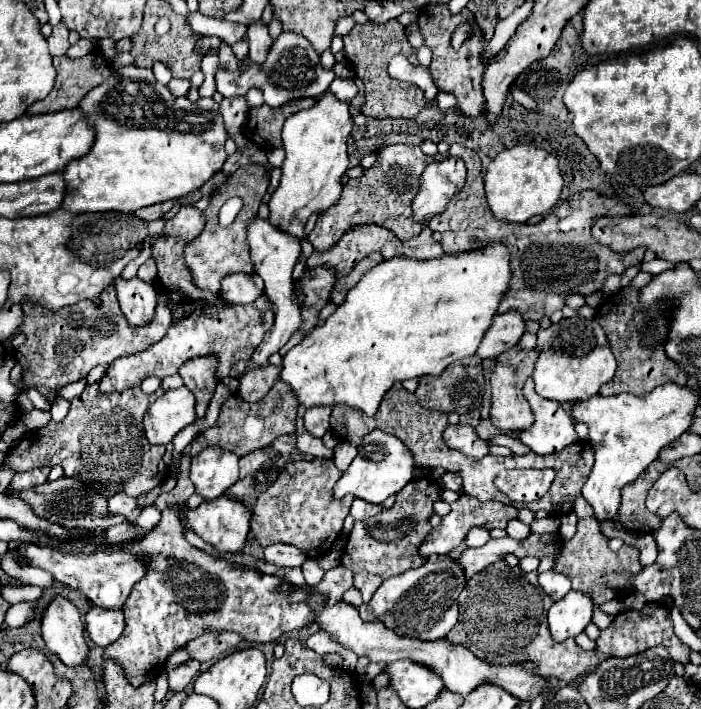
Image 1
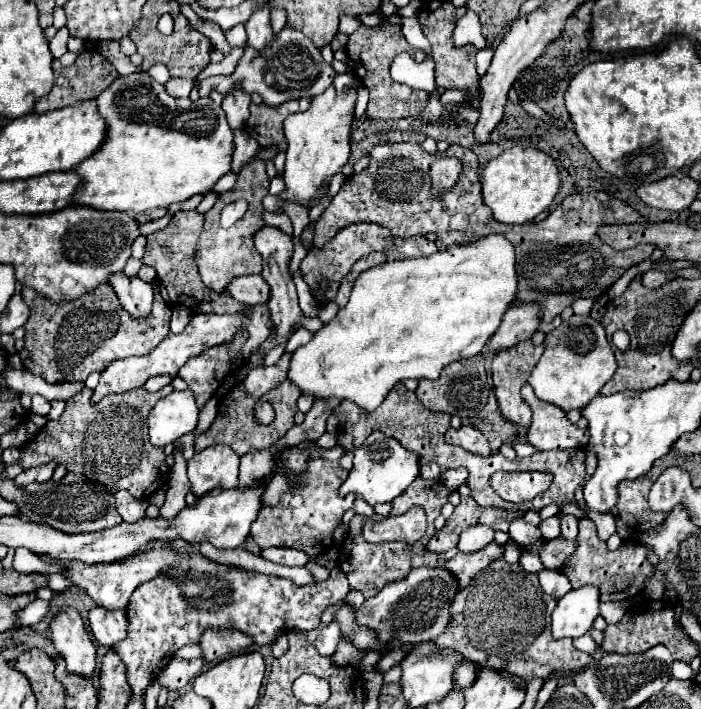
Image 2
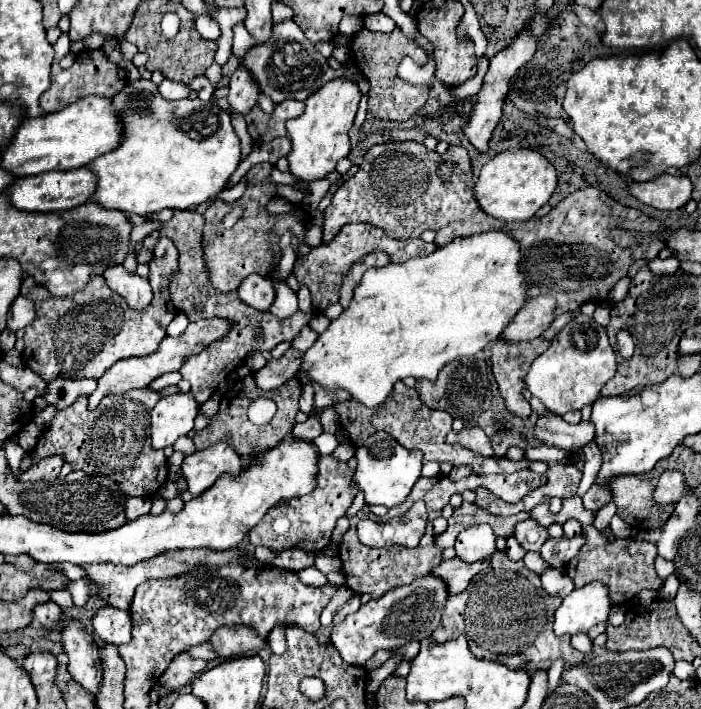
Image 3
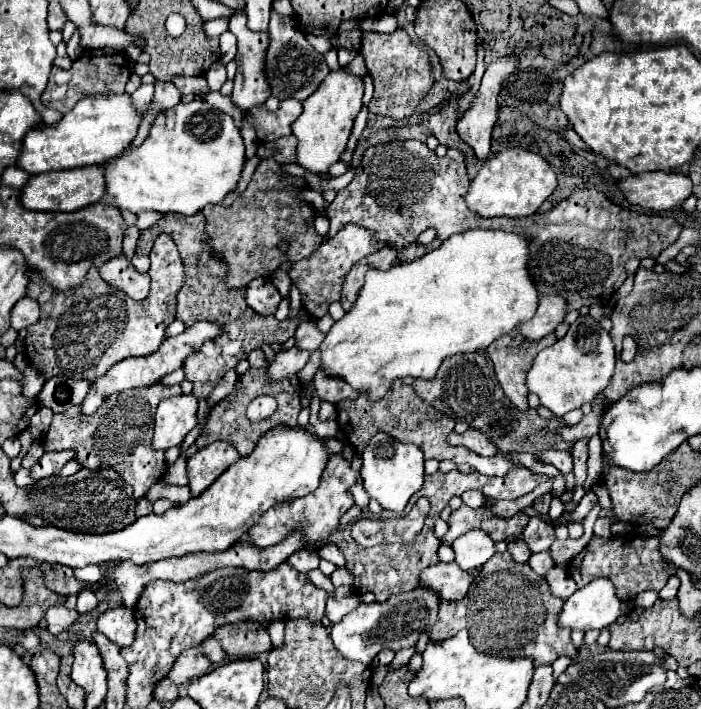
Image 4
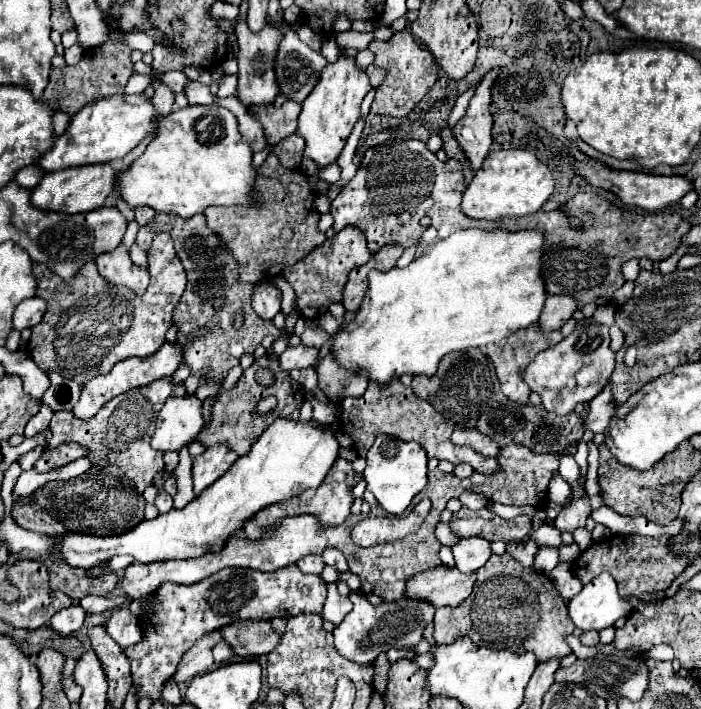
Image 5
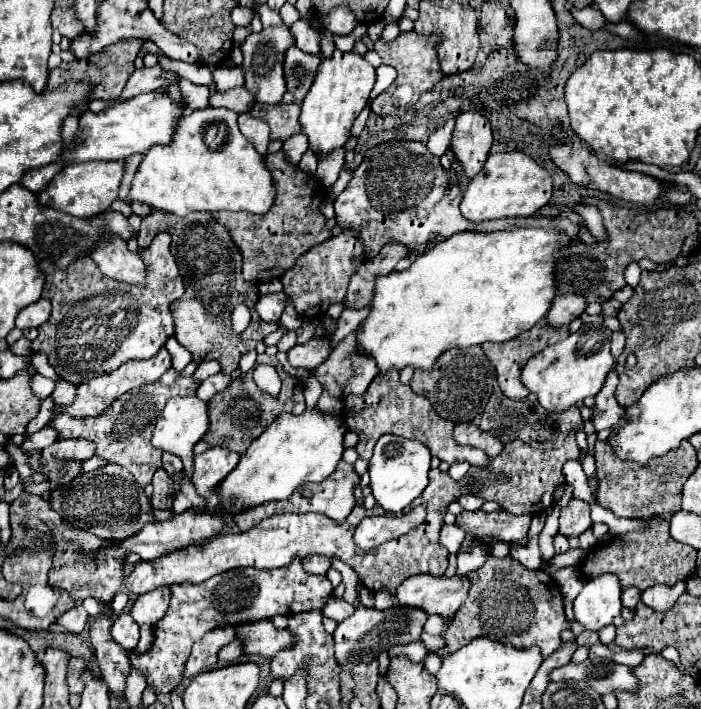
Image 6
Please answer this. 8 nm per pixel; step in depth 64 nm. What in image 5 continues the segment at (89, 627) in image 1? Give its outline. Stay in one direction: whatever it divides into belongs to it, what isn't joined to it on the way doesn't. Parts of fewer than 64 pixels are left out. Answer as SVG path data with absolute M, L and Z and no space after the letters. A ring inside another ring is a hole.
M118 608L106 622L106 632L122 646L128 648L140 640L138 632L138 618L128 608Z

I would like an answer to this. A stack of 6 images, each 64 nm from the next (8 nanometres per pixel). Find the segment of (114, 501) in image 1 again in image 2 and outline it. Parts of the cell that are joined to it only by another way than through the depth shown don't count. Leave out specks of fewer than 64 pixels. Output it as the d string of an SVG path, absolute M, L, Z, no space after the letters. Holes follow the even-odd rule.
M128 492L116 494L116 510L126 522L136 522L144 518L144 508L148 508L148 498L132 498Z

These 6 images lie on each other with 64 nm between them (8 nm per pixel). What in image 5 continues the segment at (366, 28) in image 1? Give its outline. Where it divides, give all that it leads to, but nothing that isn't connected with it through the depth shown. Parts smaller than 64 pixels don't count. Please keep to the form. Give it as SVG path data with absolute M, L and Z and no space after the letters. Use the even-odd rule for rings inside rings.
M408 30L394 32L392 38L386 42L372 40L368 44L368 50L374 54L374 66L386 70L386 80L376 88L372 112L396 116L396 118L408 116L438 80L438 68L432 60L432 54L420 42L416 42L416 38Z

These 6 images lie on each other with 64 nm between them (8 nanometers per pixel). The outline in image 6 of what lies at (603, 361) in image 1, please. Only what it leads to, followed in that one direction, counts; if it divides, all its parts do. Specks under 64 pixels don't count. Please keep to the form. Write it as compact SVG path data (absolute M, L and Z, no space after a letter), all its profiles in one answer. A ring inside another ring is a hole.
M582 324L578 332L570 334L564 342L544 348L532 356L522 370L524 386L538 396L538 402L552 410L564 412L588 396L596 396L612 370L614 358L610 354L610 330L602 324Z

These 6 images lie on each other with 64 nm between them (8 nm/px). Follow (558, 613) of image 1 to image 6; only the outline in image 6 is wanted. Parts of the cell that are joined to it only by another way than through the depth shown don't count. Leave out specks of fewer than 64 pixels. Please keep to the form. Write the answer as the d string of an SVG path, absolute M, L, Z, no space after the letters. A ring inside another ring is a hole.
M600 574L586 582L574 600L574 618L586 630L602 630L622 612L620 582L612 574Z

